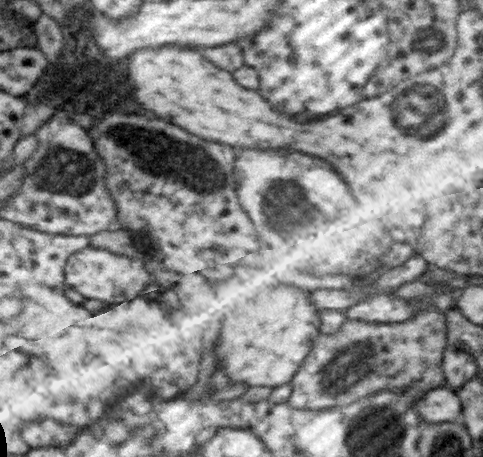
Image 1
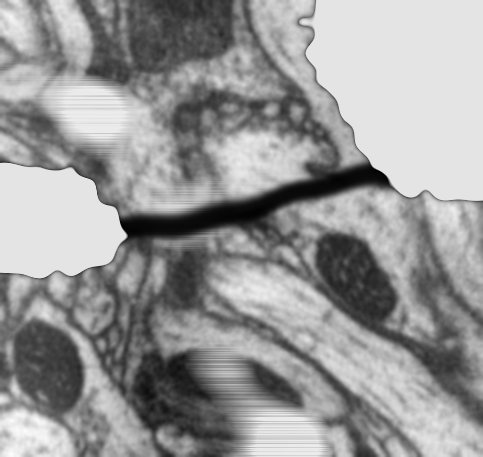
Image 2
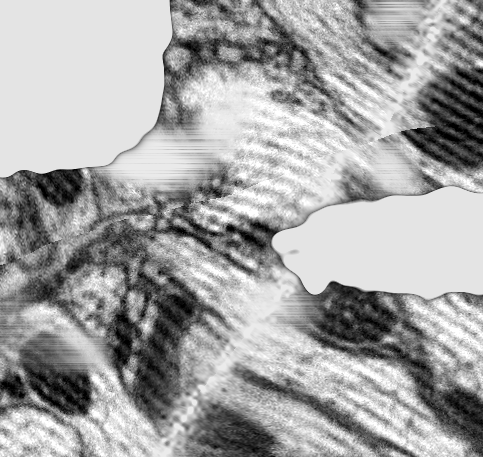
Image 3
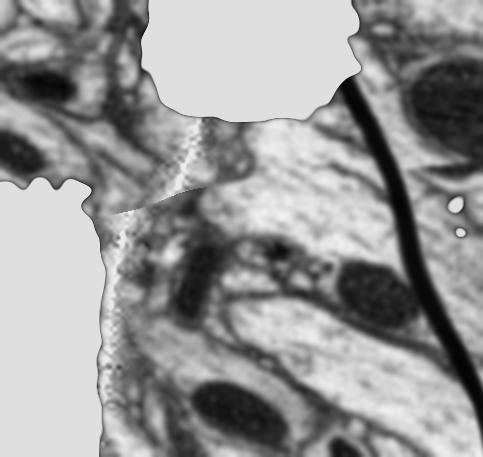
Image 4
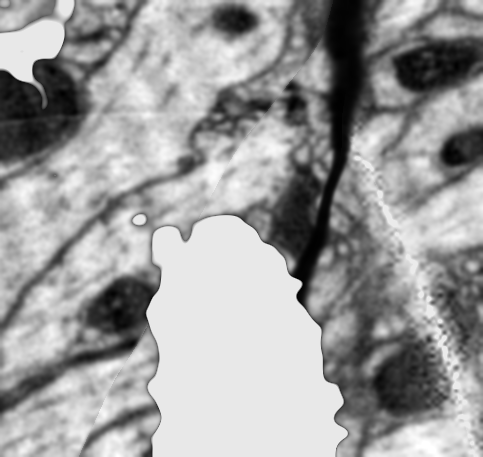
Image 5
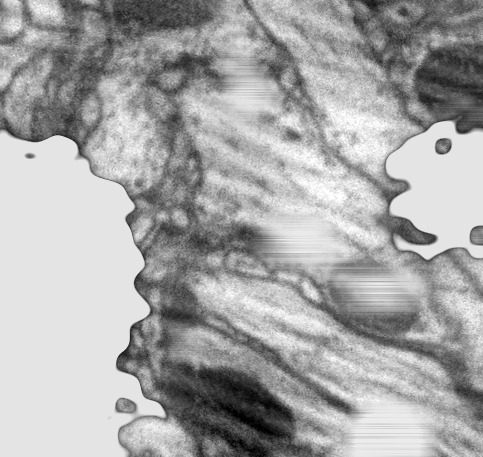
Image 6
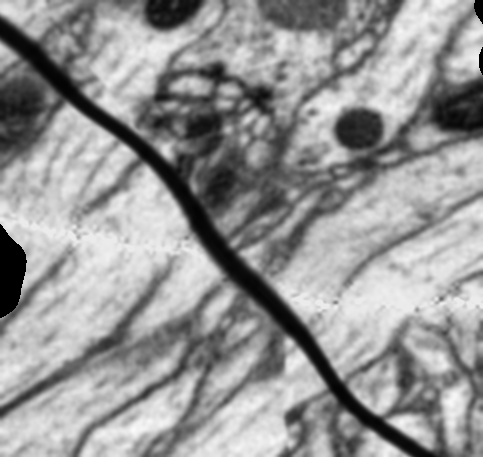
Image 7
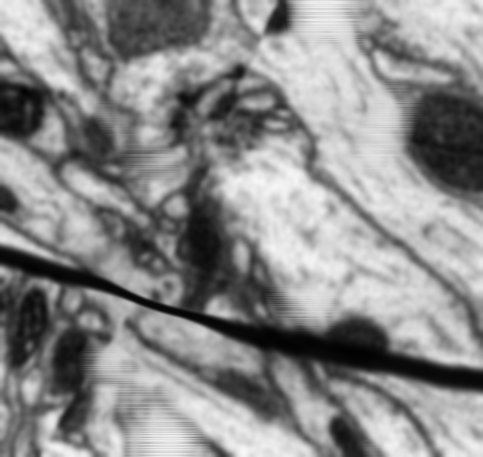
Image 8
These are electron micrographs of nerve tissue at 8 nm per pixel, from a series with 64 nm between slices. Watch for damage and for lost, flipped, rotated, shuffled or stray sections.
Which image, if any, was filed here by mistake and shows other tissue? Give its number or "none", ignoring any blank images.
1

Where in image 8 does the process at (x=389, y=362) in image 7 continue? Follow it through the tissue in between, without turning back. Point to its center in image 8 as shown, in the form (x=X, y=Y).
(x=100, y=421)

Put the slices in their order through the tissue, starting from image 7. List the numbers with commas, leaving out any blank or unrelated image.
7, 8, 5, 4, 2, 6, 3

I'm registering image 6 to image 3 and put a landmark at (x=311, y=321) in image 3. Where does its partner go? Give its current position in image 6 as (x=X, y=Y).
(x=338, y=305)

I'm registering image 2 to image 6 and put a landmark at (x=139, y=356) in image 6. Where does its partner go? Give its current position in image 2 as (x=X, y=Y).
(x=121, y=341)

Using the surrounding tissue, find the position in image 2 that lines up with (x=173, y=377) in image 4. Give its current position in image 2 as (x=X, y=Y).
(x=155, y=347)

